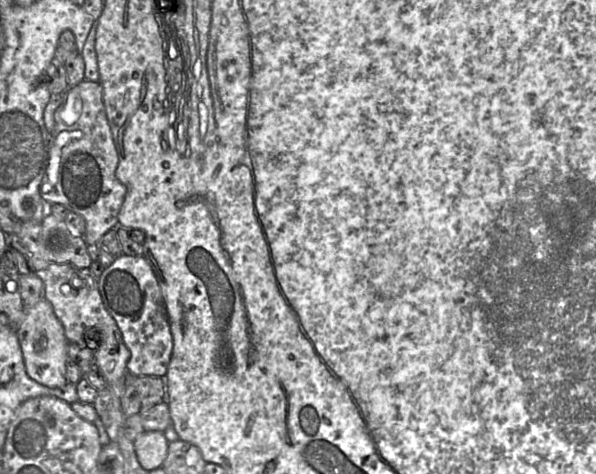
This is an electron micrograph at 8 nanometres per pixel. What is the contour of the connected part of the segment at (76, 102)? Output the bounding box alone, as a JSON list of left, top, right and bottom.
[40,80,127,245]

